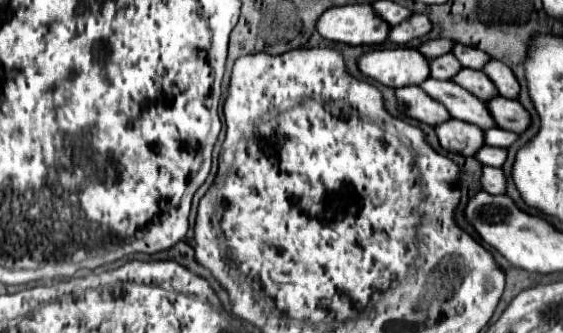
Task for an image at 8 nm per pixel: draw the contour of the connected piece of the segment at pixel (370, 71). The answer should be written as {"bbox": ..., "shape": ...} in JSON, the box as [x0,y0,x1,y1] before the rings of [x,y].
{"bbox":[359,49,429,87],"shape":[[[375,49],[359,57],[363,75],[389,87],[421,85],[429,79],[429,59],[417,49]]]}

